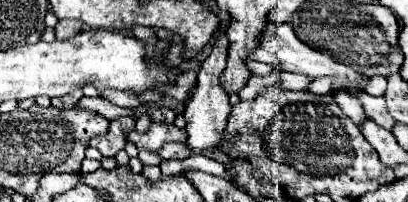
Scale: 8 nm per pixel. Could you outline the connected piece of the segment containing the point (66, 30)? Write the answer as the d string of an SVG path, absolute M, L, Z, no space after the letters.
M60 20L56 24L56 38L66 40L66 38L74 36L76 32L80 32L82 28L84 28L84 24L80 20Z

